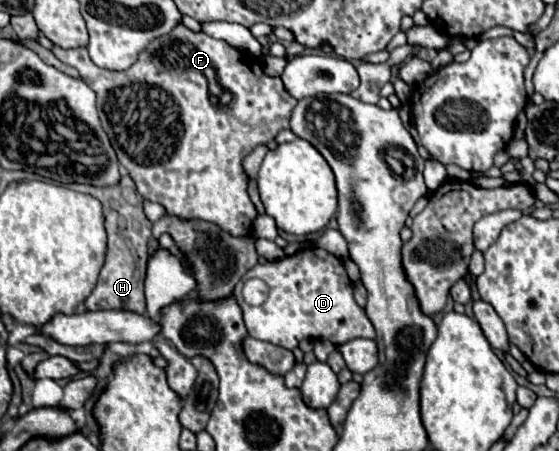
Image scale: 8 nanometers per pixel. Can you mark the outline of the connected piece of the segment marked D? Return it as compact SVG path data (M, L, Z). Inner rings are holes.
M304 248L294 256L286 256L276 262L256 264L246 276L236 284L234 296L244 312L244 322L252 338L294 350L300 340L326 338L332 344L346 344L354 338L374 338L374 326L370 324L364 308L360 308L352 296L352 282L342 266L342 262L322 250ZM248 278L260 278L268 284L268 298L260 306L250 306L242 300L242 284Z

